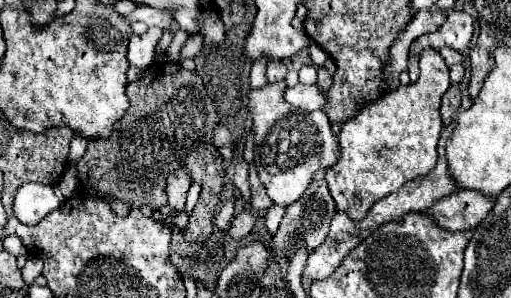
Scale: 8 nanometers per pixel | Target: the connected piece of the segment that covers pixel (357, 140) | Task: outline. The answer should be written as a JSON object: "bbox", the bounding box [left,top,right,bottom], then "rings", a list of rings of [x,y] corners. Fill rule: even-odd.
{"bbox":[326,48,450,220],"rings":[[[426,48],[420,52],[420,78],[416,84],[400,86],[388,94],[384,94],[380,100],[366,104],[356,118],[350,118],[342,124],[342,130],[338,134],[342,156],[334,168],[326,172],[326,182],[332,198],[336,200],[338,212],[346,212],[352,220],[362,220],[366,212],[382,200],[384,196],[396,192],[402,188],[408,180],[414,180],[416,176],[428,174],[436,166],[436,146],[442,132],[442,118],[440,118],[440,100],[444,92],[450,88],[450,74],[444,58],[438,50]],[[350,188],[356,190],[356,194],[350,194]]]}

